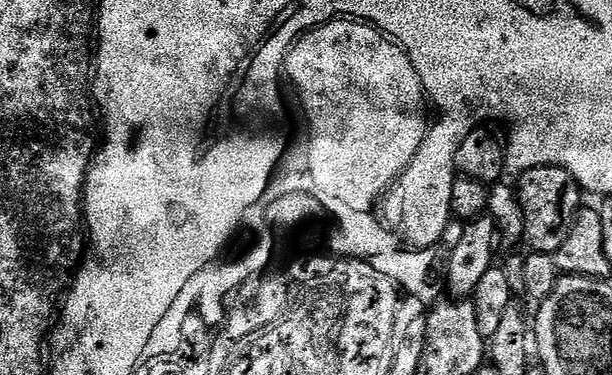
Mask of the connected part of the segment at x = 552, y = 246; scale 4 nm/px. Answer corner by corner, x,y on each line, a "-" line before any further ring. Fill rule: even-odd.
539,166
522,173
515,191
522,206
525,219
525,237
528,247
534,252
555,254
567,242
571,221
579,211
582,193
576,184
571,182
567,170
555,166

